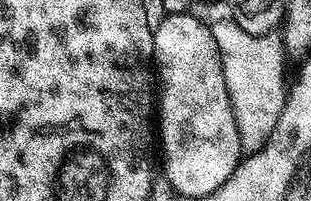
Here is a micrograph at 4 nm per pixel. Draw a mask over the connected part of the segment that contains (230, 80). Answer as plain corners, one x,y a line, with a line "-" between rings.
232,20
212,23
213,39
221,52
223,76
239,128
241,148
246,155
254,155
269,143
279,124
279,116
285,107
287,78
285,82
285,58
287,51
276,33
252,34
243,32

